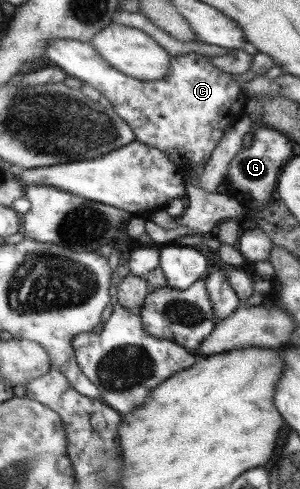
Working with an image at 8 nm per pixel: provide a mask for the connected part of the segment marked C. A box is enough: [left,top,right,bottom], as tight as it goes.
[45,39,246,175]

